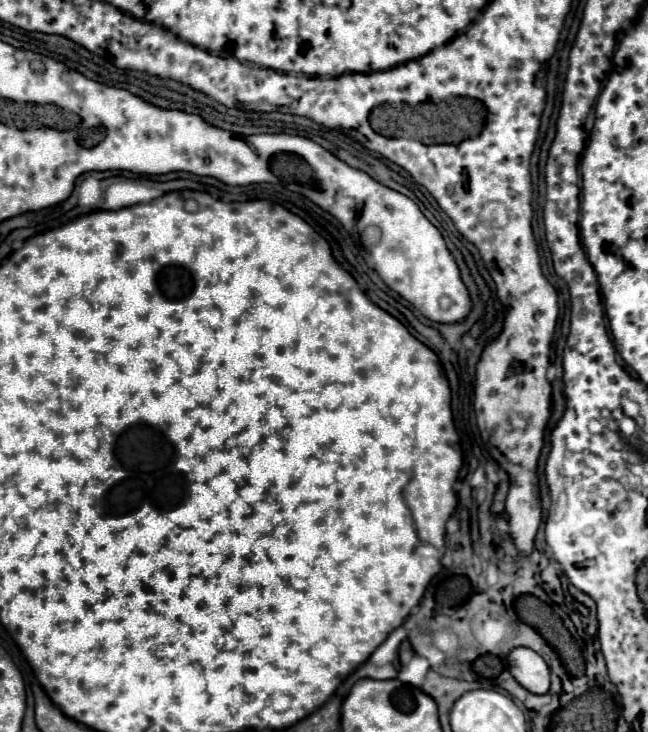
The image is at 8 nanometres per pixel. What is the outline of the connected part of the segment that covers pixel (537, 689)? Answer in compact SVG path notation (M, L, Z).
M514 648L508 654L510 674L530 692L546 694L550 690L550 670L540 654L530 648Z

